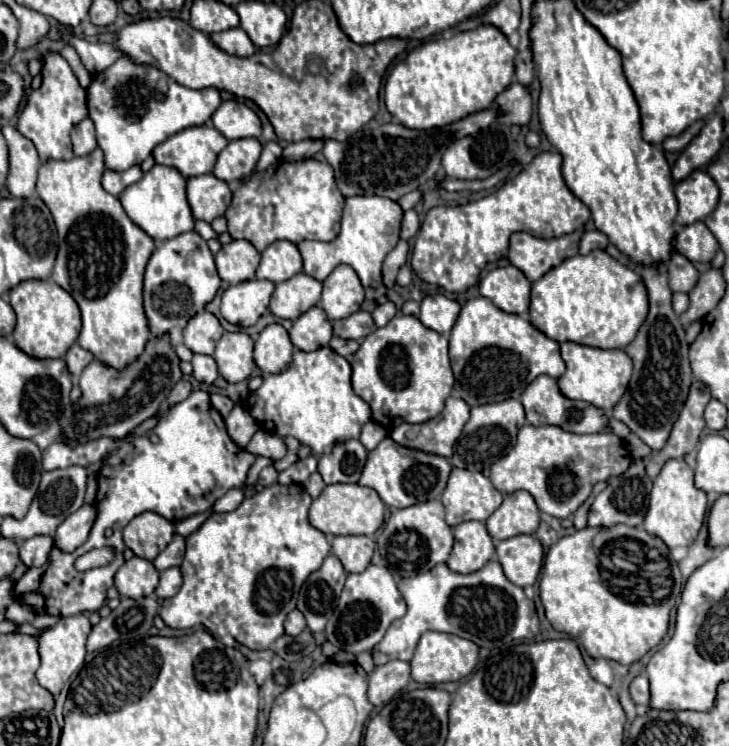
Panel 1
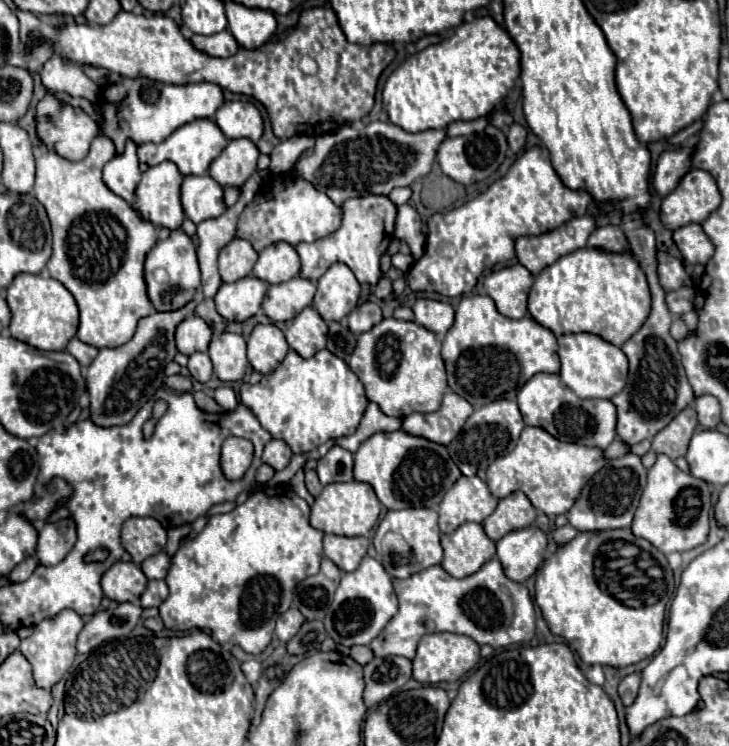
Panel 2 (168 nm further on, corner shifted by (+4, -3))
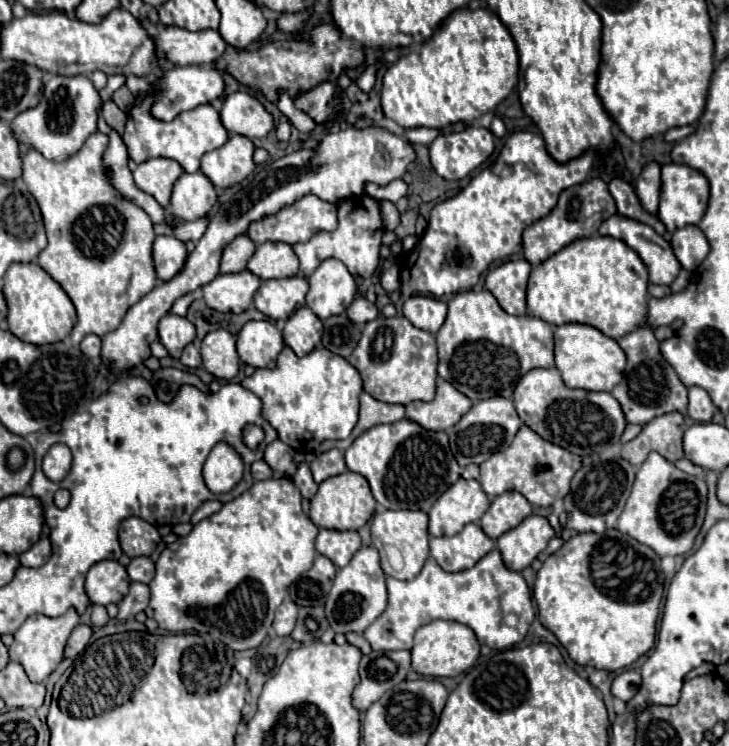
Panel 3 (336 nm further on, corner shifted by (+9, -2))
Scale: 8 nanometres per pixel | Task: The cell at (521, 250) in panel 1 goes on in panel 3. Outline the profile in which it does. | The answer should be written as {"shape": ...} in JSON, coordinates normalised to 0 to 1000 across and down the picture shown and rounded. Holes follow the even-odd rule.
{"shape":[[[824,239],[805,241],[789,252],[778,252],[770,257],[764,276],[748,292],[737,295],[734,300],[728,300],[728,306],[717,311],[717,343],[728,357],[737,357],[753,343],[764,340],[778,327],[813,316],[822,295],[830,295],[833,290],[841,287],[844,287],[844,271],[838,268],[833,247]]]}

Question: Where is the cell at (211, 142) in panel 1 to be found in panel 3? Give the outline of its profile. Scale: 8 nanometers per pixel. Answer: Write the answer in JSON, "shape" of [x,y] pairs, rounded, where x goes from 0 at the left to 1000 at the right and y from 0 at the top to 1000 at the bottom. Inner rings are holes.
{"shape":[[[199,131],[188,142],[182,142],[174,155],[174,166],[171,166],[171,177],[169,177],[169,188],[174,193],[177,212],[185,214],[188,220],[224,209],[224,212],[235,212],[235,214],[246,217],[254,231],[270,231],[276,209],[298,201],[314,185],[314,177],[306,172],[306,166],[300,166],[300,150],[289,139],[257,147],[235,164],[213,161],[204,153],[204,142],[207,142],[207,131]]]}

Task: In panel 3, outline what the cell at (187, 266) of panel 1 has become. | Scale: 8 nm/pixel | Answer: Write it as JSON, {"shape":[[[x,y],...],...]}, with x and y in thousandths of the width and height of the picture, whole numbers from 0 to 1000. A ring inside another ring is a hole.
{"shape":[[[215,316],[210,324],[210,357],[221,378],[243,370],[257,349],[257,332],[240,316]]]}

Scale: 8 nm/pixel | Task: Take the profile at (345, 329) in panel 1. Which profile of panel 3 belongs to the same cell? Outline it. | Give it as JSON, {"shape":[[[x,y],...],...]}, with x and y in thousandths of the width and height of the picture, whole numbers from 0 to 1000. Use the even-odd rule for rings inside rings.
{"shape":[[[490,397],[476,413],[476,424],[484,434],[503,434],[503,432],[514,429],[517,421],[520,421],[517,410],[512,405],[501,402],[498,397]]]}

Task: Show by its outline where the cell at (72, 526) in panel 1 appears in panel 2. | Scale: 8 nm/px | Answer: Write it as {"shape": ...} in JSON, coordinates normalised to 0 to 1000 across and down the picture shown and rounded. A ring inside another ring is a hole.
{"shape":[[[82,696],[55,709],[49,749],[55,757],[77,757],[104,728],[104,706],[99,696]]]}

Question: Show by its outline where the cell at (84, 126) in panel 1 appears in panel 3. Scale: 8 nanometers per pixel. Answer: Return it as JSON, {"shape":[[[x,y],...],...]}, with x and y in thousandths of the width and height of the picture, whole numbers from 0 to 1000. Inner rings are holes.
{"shape":[[[70,102],[59,107],[59,129],[48,145],[29,150],[15,174],[29,193],[40,193],[67,214],[92,214],[108,204],[119,182],[133,174],[133,150],[139,147],[136,123],[119,102]]]}

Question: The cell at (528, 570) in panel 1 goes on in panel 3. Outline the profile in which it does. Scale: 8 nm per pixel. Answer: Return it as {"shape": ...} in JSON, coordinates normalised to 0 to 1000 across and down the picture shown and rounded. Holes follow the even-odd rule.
{"shape":[[[723,692],[712,705],[701,708],[682,721],[682,737],[690,745],[695,764],[715,767],[737,748],[739,740],[750,735],[750,727],[759,718],[759,708],[745,692]]]}

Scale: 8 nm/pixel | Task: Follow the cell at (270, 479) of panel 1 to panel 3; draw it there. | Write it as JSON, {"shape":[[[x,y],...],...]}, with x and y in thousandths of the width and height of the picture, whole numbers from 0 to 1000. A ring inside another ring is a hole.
{"shape":[[[353,617],[347,625],[344,625],[344,635],[347,635],[347,643],[369,643],[374,641],[374,630],[366,625],[366,619],[361,617]]]}

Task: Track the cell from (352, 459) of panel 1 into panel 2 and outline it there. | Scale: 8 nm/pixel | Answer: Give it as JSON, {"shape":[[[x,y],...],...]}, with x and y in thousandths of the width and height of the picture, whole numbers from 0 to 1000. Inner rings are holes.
{"shape":[[[461,597],[436,618],[433,631],[442,650],[483,645],[483,607]]]}

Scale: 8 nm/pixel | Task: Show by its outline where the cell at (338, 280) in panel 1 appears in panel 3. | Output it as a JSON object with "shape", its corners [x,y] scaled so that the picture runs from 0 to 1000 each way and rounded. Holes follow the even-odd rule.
{"shape":[[[451,346],[438,354],[438,359],[424,370],[421,410],[440,426],[473,418],[490,394],[487,373],[479,367],[471,351]]]}

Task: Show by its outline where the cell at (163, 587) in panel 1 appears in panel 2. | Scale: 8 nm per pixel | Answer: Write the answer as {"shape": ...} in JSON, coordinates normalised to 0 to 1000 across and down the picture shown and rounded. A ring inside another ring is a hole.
{"shape":[[[203,779],[200,792],[192,800],[195,814],[219,814],[219,808],[230,800],[228,779]]]}

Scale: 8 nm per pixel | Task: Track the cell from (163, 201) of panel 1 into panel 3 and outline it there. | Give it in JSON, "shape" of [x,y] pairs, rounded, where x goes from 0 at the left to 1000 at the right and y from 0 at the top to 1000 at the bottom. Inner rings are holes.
{"shape":[[[207,212],[185,225],[182,239],[188,252],[207,260],[224,279],[229,279],[235,268],[235,252],[248,233],[251,225],[240,214]]]}

